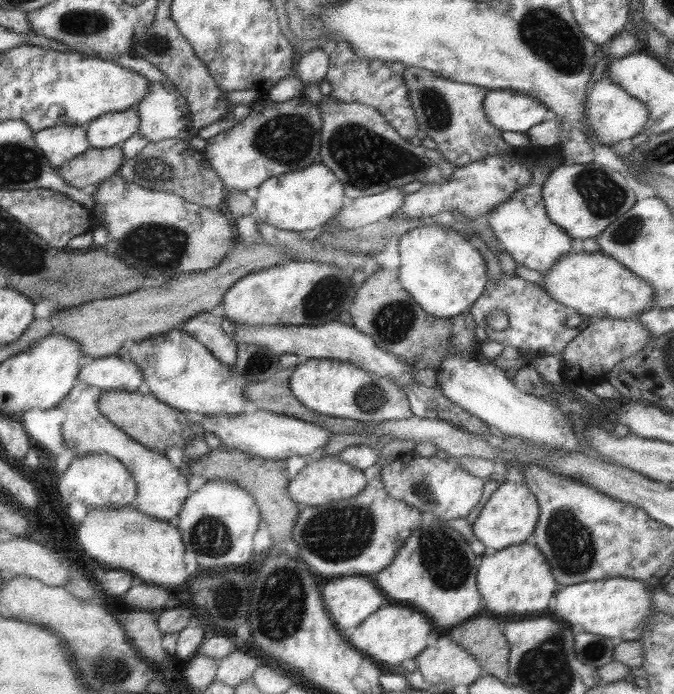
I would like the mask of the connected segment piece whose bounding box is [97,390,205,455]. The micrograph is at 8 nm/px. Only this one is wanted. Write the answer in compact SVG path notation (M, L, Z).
M126 390L103 391L97 405L100 412L113 425L123 430L142 446L162 455L166 454L170 448L185 448L189 442L197 438L204 439L205 430L193 416L160 402L145 390L137 392Z

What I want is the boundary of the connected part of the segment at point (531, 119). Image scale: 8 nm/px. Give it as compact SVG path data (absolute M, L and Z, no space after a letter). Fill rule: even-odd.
M511 90L489 91L483 102L484 112L494 128L501 132L526 133L552 114L532 95Z

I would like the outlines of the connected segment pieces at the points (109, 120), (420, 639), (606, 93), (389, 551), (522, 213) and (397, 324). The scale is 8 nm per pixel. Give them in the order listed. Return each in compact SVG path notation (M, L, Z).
M136 108L103 114L85 126L86 139L92 148L107 149L120 146L138 132L139 122Z
M386 606L386 608L379 608L356 627L348 641L366 657L394 666L405 660L415 659L427 647L426 640L432 632L432 626L430 619L418 610Z
M602 75L599 81L596 76L596 81L585 98L585 122L596 136L597 144L612 145L634 138L643 132L647 118L648 107L643 102L636 100L606 75Z
M377 467L366 473L366 487L358 496L323 506L300 507L296 526L293 526L292 544L306 561L309 570L320 576L368 576L372 582L376 574L394 560L396 551L406 543L412 531L422 525L422 512L415 507L388 497Z
M540 158L532 169L530 182L520 190L513 192L506 202L495 206L487 214L487 221L496 237L499 250L508 252L517 265L546 274L546 271L551 269L551 266L561 256L570 251L576 251L578 245L565 230L551 221L542 196L542 189L548 175L562 163L558 162L554 166L545 167L539 165L539 161Z
M378 267L356 290L350 308L351 325L371 336L382 349L416 368L436 370L442 359L453 352L474 348L478 344L475 322L468 310L450 318L426 314L399 283L399 270Z

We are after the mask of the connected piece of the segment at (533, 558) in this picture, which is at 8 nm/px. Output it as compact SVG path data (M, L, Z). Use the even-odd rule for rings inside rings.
M527 543L508 546L492 555L484 554L476 575L478 592L486 604L486 612L502 621L516 616L532 619L551 608L559 585L544 554L534 544Z

